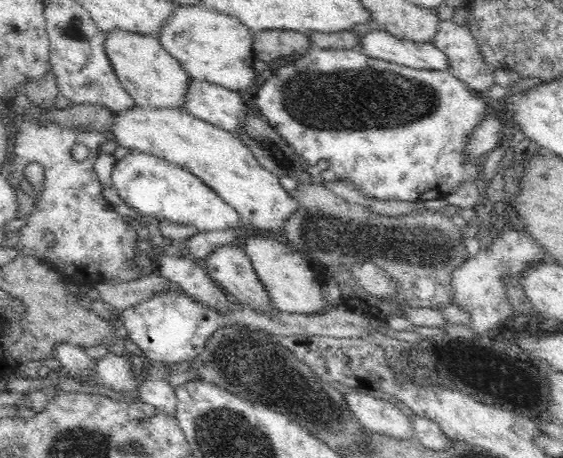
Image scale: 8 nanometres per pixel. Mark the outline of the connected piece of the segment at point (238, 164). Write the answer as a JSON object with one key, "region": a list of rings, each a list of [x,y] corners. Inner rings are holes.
{"region":[[[133,106],[132,109],[120,110],[115,112],[112,118],[110,132],[119,146],[143,154],[154,154],[200,178],[217,193],[219,198],[240,214],[241,226],[245,229],[283,238],[282,228],[285,226],[287,217],[299,208],[299,203],[281,187],[279,176],[265,170],[238,136],[228,130],[213,126],[210,122],[195,118],[193,114],[182,109]]]}

